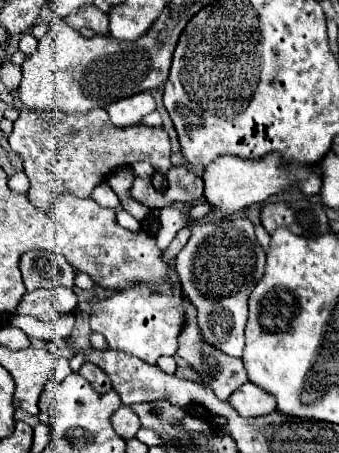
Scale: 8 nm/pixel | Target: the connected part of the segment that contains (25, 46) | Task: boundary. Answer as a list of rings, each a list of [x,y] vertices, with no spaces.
[[[25,32],[25,34],[21,36],[21,40],[19,40],[19,50],[25,52],[27,56],[35,54],[35,50],[37,50],[37,38],[35,38],[31,32]]]

